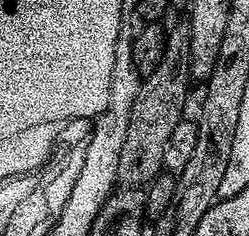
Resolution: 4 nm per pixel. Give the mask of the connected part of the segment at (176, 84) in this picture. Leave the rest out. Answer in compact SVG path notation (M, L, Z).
M186 25L168 31L165 39L163 58L151 74L142 79L131 108L127 126L126 141L119 154L117 181L122 187L136 188L148 185L164 169L165 150L171 133L182 120L185 96L191 85L190 77L190 34Z

